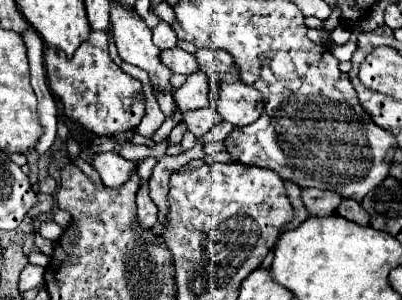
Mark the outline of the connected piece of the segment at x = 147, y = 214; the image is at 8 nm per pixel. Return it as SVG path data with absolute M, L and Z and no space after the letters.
M147 184L141 186L137 194L137 220L143 230L149 230L157 222L157 206L153 204L153 200L149 200Z

